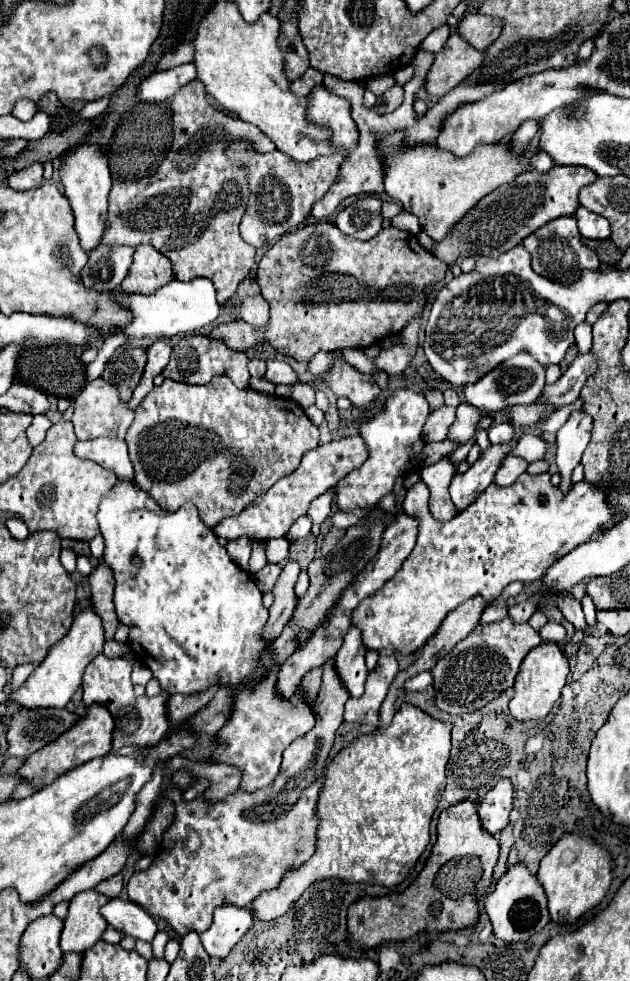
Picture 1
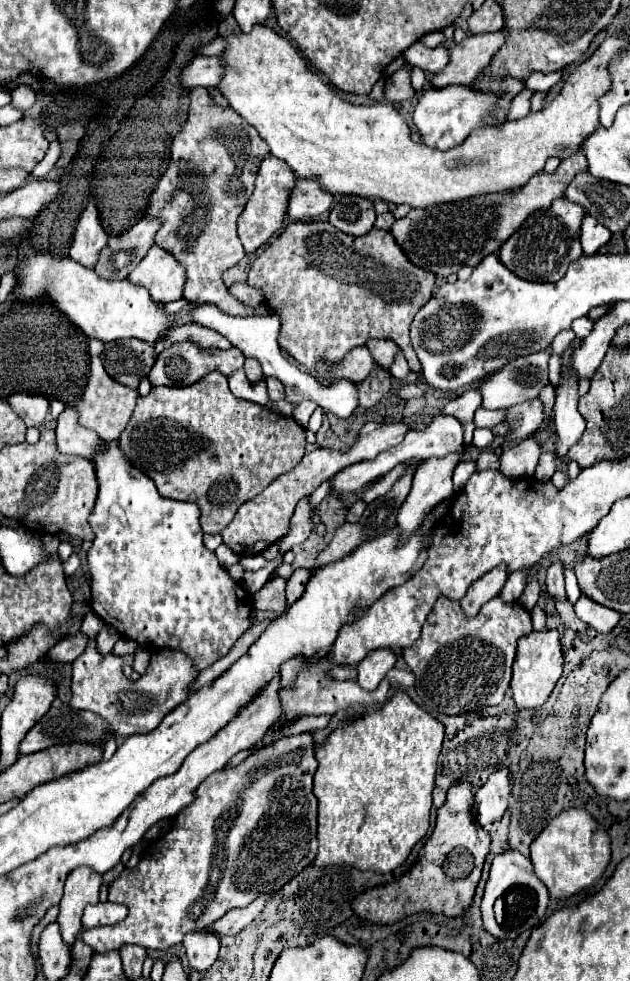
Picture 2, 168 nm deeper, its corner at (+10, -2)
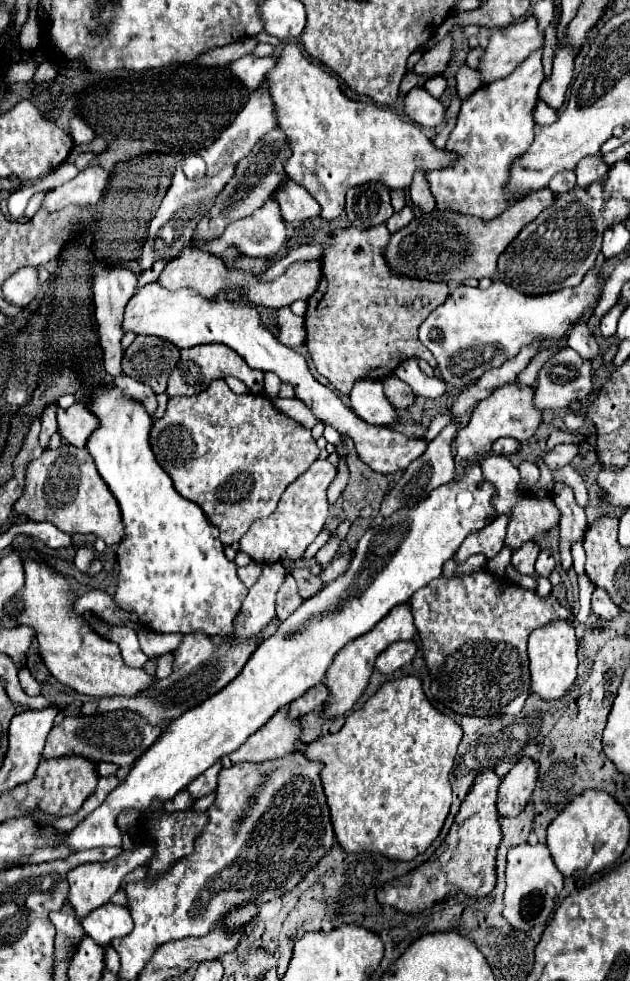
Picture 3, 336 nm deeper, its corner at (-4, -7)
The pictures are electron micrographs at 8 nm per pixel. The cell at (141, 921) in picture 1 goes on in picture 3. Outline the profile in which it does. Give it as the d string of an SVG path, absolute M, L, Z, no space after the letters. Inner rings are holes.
M105 903L103 907L85 915L79 923L87 931L87 935L99 945L107 945L115 937L125 937L133 929L129 909L115 903Z

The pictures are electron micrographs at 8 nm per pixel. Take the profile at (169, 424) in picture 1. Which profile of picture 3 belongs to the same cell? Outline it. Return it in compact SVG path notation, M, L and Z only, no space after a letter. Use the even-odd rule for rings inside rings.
M223 379L211 381L211 385L199 395L171 397L165 415L153 423L151 447L157 463L163 465L173 479L177 493L197 503L207 521L221 531L223 545L237 543L253 521L269 517L287 485L303 475L319 457L319 447L309 429L281 413L267 397L233 393Z

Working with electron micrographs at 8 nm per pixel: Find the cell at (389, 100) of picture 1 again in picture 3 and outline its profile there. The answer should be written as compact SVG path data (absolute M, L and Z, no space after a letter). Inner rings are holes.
M445 35L439 43L431 45L423 53L423 57L417 61L417 65L413 67L413 71L415 73L433 73L433 75L443 73L445 67L449 65L451 51L453 51L453 37Z

